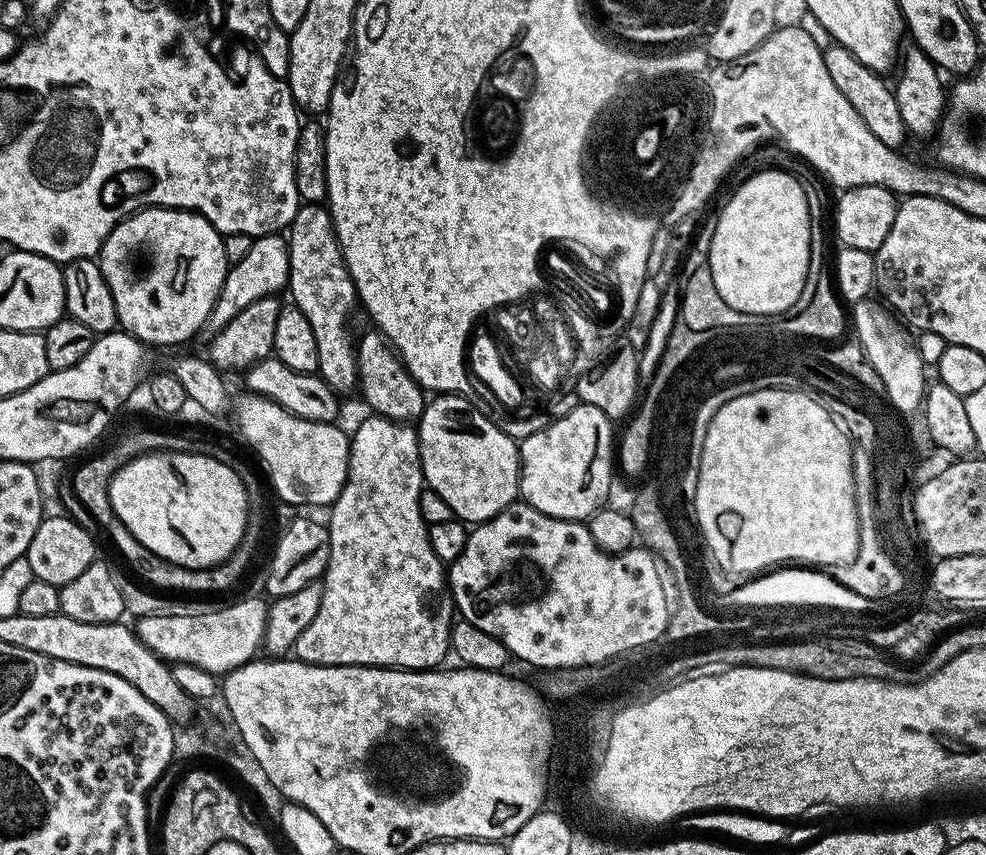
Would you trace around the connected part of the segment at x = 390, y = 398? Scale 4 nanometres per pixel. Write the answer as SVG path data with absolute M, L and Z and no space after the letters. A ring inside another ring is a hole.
M371 330L364 337L355 341L356 345L356 374L358 377L358 392L364 395L371 411L378 416L397 422L416 422L424 412L426 403L425 389L406 370L400 361L396 349L390 341L378 330Z

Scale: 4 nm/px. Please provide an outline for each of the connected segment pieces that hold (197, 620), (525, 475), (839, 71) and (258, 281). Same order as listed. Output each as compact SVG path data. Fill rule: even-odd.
M248 596L237 604L218 606L210 614L177 613L174 618L141 616L135 621L134 631L142 643L166 662L202 666L207 672L227 674L261 651L267 621L268 604L256 596Z
M579 404L562 418L519 441L520 496L550 518L587 521L605 507L614 472L613 421L598 406Z
M829 43L823 53L826 70L830 73L834 86L842 90L842 95L846 97L846 102L850 102L850 106L854 106L858 118L866 122L870 134L874 134L878 142L890 146L893 150L903 149L904 136L907 137L909 131L902 122L902 114L898 114L896 93L890 87L889 81L887 84L884 81L887 79L881 73L870 70L870 66L862 66L862 62L858 62L858 58L854 58L854 54L850 54L850 50L846 50L841 44Z
M280 234L255 237L249 252L246 253L246 258L242 258L242 262L229 267L226 278L222 282L222 290L203 326L203 335L206 334L205 337L208 338L218 335L232 319L238 314L242 314L242 310L246 306L267 296L276 296L280 294L280 291L283 293L288 286L289 274L290 258L288 257L287 239Z

